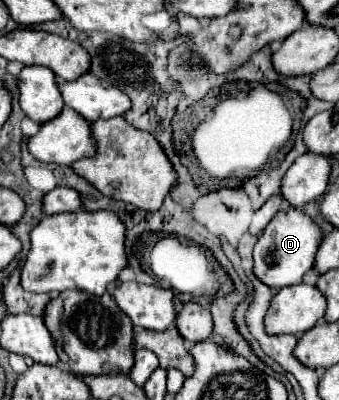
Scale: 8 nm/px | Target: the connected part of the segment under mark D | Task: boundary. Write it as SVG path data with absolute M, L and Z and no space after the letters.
M290 208L286 214L276 214L276 218L266 226L266 230L254 246L254 276L268 288L300 284L302 276L314 266L314 256L320 242L320 228L302 210Z

